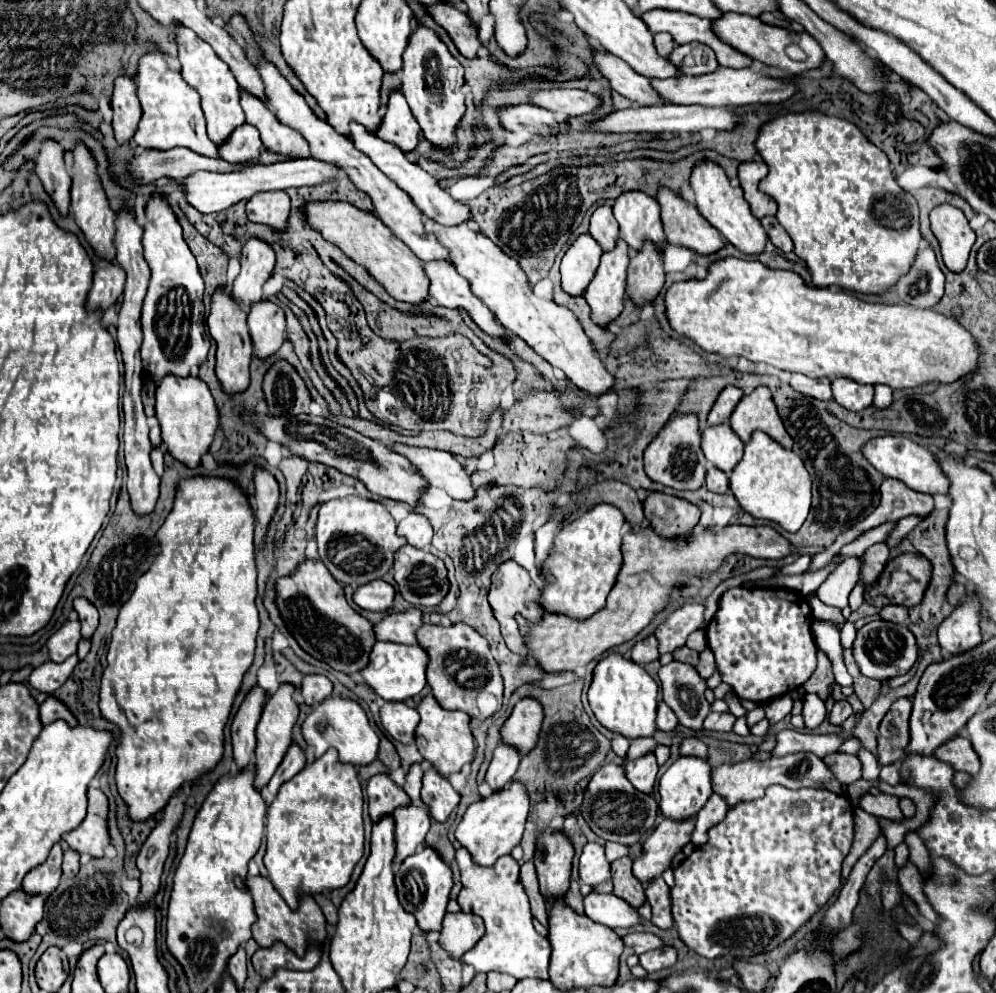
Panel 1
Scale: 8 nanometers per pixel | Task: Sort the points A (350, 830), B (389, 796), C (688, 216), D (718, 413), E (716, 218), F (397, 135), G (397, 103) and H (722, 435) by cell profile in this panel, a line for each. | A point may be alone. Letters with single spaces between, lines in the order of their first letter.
A
B
C
D
E
F G
H

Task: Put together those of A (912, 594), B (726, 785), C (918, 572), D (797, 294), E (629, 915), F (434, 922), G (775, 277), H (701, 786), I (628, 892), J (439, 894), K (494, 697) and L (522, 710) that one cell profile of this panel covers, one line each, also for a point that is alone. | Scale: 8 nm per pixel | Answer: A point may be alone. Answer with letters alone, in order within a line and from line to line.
A C
B
D G
E
F J
H
I
K
L

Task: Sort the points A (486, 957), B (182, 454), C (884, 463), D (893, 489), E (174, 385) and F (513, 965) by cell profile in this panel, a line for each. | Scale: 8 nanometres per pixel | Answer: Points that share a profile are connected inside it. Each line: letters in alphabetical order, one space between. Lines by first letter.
A F
B E
C
D

